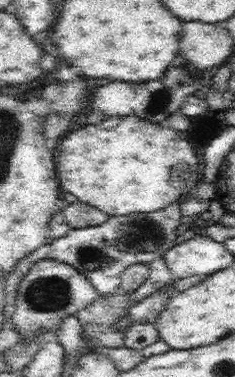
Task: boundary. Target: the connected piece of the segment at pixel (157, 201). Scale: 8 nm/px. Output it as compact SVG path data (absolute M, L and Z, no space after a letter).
M110 115L102 123L86 123L62 137L58 145L56 175L64 193L70 193L82 203L113 216L134 211L148 213L177 202L182 194L199 185L199 167L200 160L192 146L178 135L176 129L163 127L160 122L146 121L140 115Z

